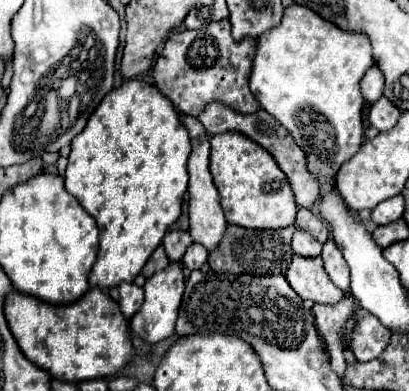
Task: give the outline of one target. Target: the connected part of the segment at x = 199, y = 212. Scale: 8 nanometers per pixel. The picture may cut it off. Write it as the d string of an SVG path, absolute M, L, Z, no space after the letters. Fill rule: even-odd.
M207 137L193 139L193 151L187 161L187 173L189 173L189 195L191 195L191 199L189 199L189 233L195 243L201 243L211 253L221 243L225 229L227 229L227 221L225 221L225 215L223 215L223 209L219 203L217 187L209 173L209 139Z

